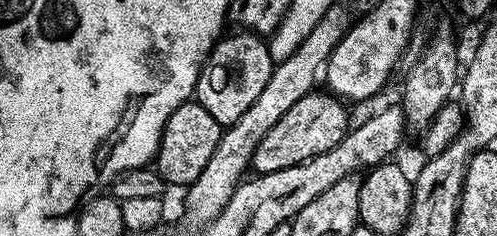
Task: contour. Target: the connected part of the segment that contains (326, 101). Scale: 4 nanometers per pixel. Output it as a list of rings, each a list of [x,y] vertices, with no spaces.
[[[331,93],[319,94],[301,97],[301,101],[297,101],[297,105],[293,105],[293,109],[289,109],[289,113],[285,113],[281,121],[277,121],[273,129],[269,129],[269,133],[265,133],[265,141],[257,145],[254,157],[257,167],[259,163],[260,172],[273,173],[274,170],[301,165],[318,154],[327,153],[347,135],[349,124],[347,125],[347,111],[343,108],[344,100]]]

